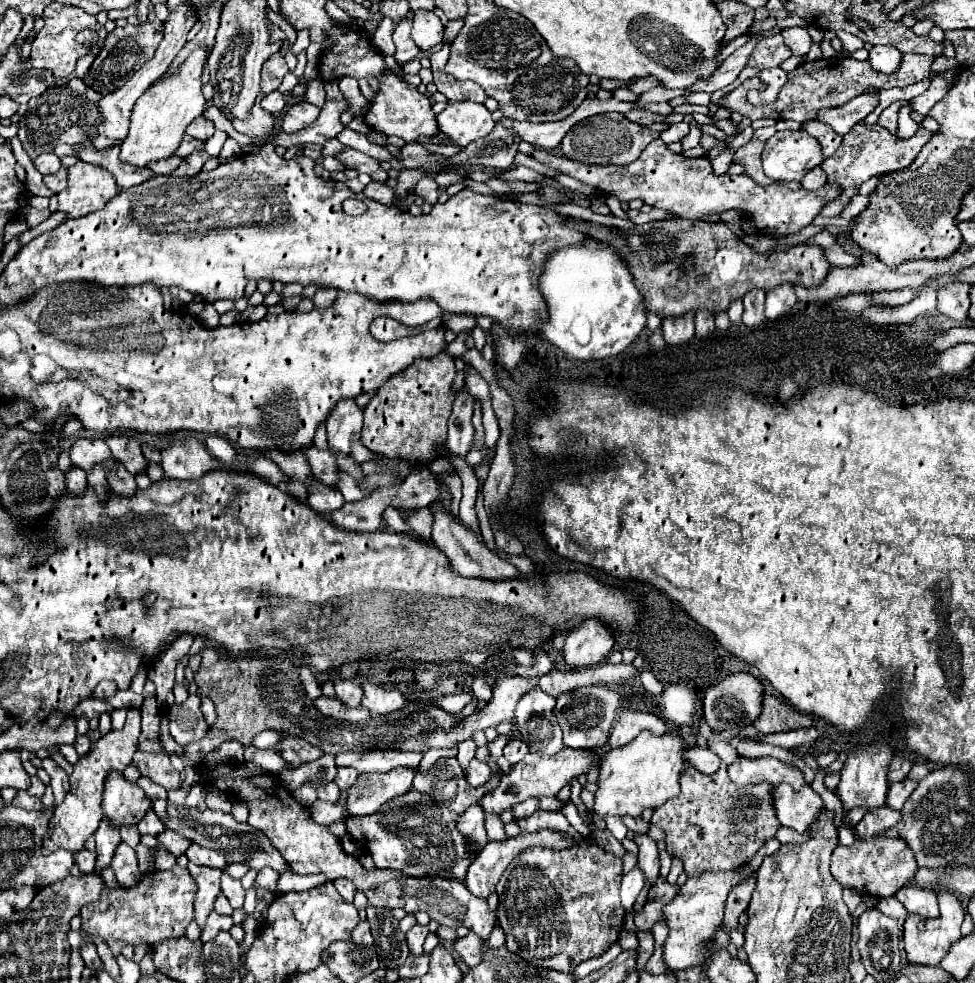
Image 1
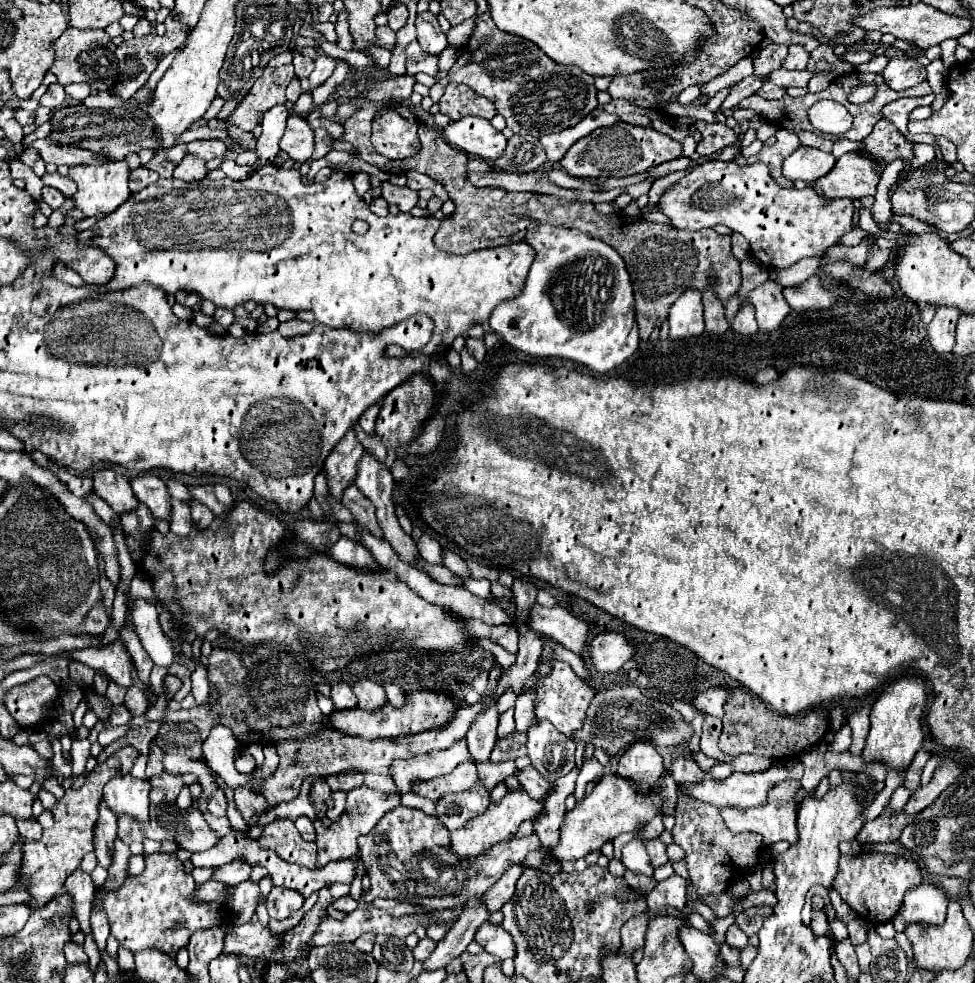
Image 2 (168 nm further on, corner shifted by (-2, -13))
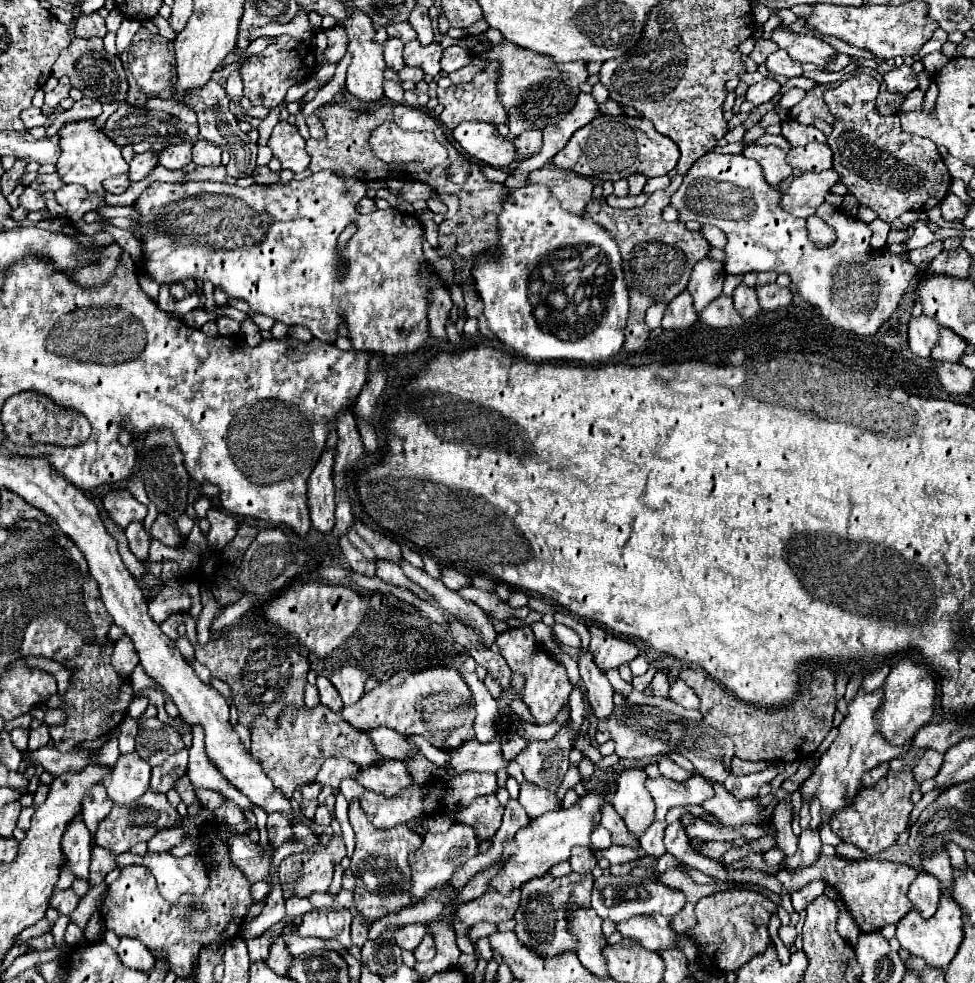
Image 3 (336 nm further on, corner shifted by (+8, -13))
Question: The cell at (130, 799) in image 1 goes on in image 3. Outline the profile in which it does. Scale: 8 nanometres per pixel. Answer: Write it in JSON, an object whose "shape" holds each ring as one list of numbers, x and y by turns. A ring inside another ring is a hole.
{"shape":[[120,755,110,771,110,777,102,779,108,795,116,803,130,803,140,799,150,785,150,765,138,755]]}

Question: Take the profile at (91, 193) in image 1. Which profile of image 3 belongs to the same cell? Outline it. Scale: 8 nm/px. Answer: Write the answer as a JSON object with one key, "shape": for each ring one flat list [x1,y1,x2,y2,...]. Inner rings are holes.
{"shape":[[127,100,118,103,105,103,102,105,102,114,92,121,80,119,64,123,64,127,58,131,60,137,60,157,56,161,56,173,64,183,80,183,88,189,88,193,104,195,102,181,108,177,124,175,128,173,128,163,120,155,120,147,104,135,104,121,118,109,119,106,127,104]]}

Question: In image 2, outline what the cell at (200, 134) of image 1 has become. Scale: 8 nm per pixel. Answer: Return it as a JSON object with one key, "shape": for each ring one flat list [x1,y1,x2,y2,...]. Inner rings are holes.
{"shape":[[208,139,208,141,192,141,188,143,188,153,202,157,204,161,210,161,214,157,220,157,226,151,226,145,218,139]]}

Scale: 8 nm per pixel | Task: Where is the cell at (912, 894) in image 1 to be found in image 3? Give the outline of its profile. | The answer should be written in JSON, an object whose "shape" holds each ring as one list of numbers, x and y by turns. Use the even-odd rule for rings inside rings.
{"shape":[[918,873,914,883,910,885,908,897,914,903,914,909,922,913,922,917,932,917,938,909,940,881,930,873]]}

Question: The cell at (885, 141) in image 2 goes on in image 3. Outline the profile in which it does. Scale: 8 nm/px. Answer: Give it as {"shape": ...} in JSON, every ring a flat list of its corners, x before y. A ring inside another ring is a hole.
{"shape":[[860,73,824,93,834,115,828,145,834,151,834,169,850,195,870,207,882,221,892,223,906,211,928,211,938,205,950,187,950,173,930,139,902,131,898,115,880,115,876,109,878,81]]}

